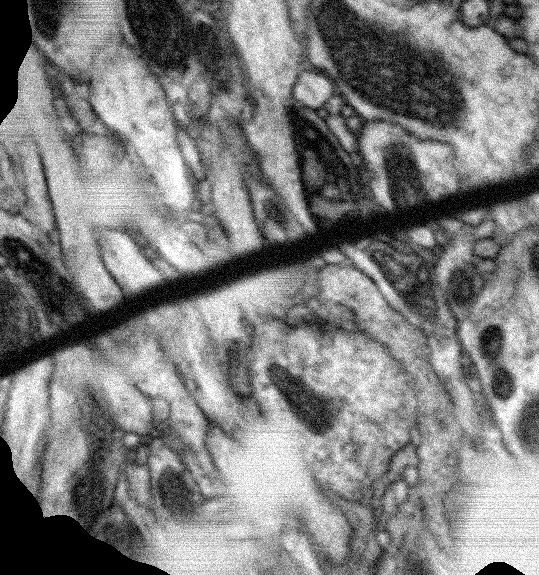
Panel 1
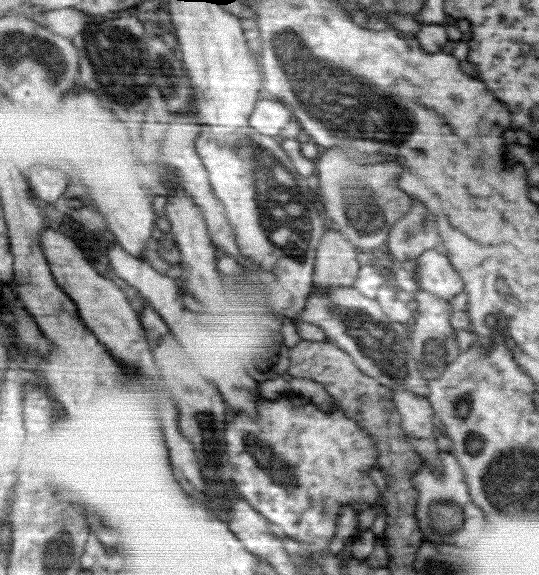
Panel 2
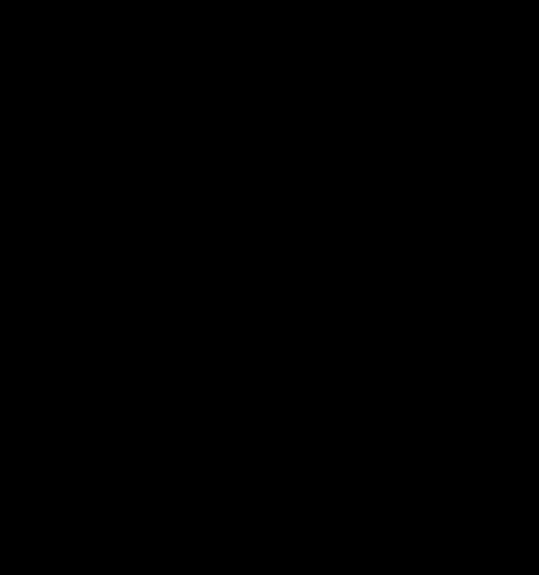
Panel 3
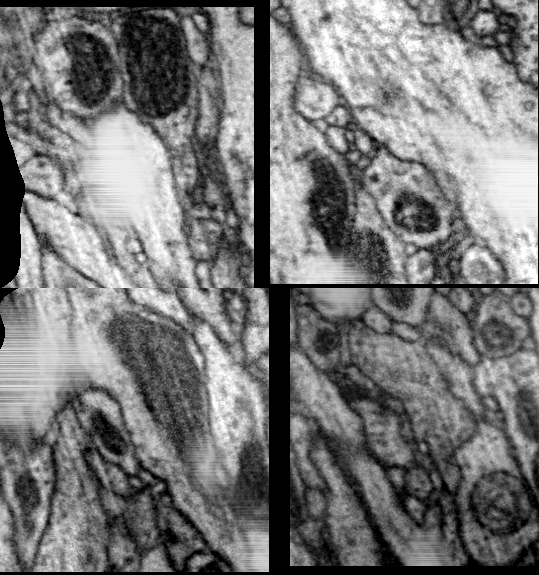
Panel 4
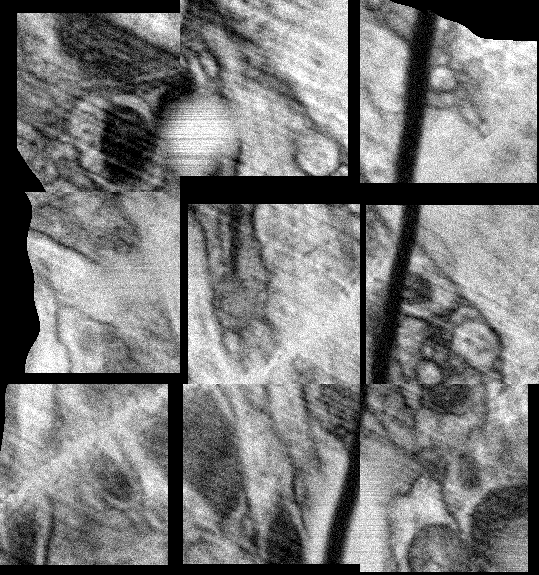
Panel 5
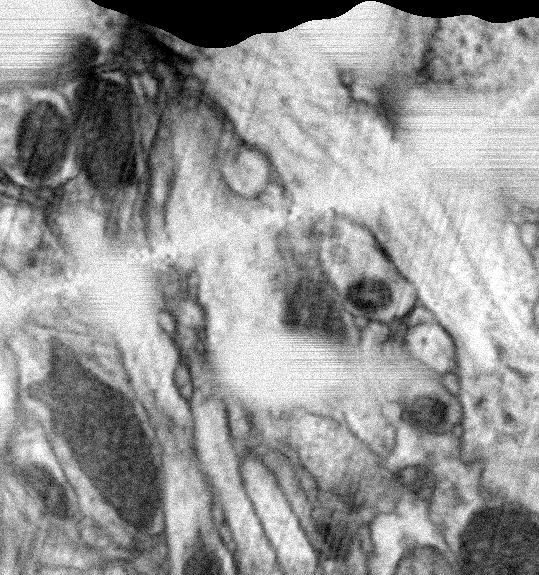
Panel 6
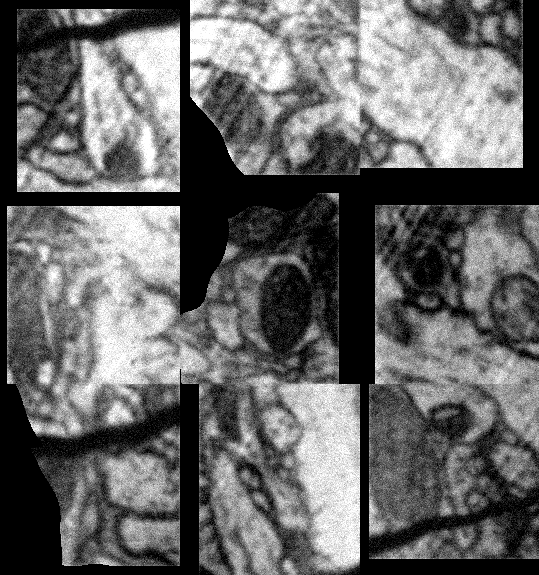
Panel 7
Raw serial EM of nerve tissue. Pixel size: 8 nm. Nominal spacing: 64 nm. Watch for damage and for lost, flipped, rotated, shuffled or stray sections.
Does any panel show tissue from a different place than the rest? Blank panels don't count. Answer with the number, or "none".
none

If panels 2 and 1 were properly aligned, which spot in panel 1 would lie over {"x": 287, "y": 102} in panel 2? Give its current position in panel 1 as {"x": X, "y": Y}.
{"x": 330, "y": 72}

